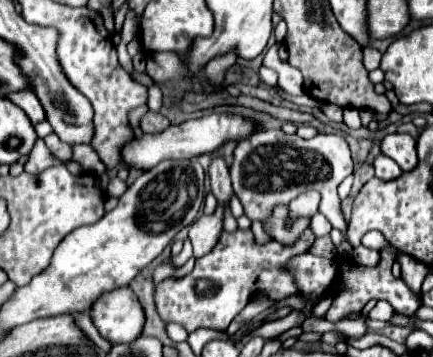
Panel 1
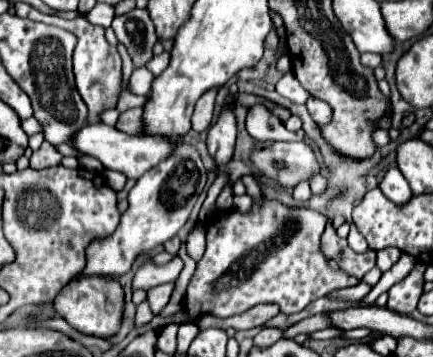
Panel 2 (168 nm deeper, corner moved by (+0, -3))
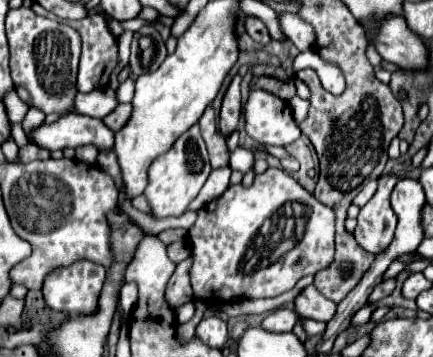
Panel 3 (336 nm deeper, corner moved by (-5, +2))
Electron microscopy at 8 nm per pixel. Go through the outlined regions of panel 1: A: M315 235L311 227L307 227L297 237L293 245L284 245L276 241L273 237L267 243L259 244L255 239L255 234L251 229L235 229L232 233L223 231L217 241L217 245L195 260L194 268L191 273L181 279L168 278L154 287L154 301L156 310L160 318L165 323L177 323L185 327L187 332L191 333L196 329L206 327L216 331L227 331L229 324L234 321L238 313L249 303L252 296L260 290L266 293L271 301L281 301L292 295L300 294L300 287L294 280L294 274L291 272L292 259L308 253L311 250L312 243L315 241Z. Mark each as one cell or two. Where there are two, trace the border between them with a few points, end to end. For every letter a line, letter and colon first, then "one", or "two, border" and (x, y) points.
A: one

